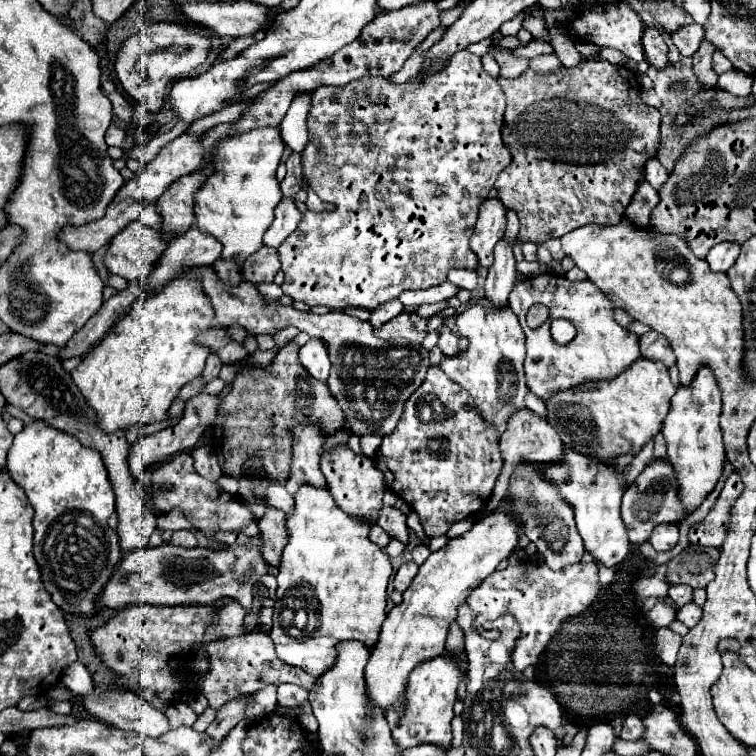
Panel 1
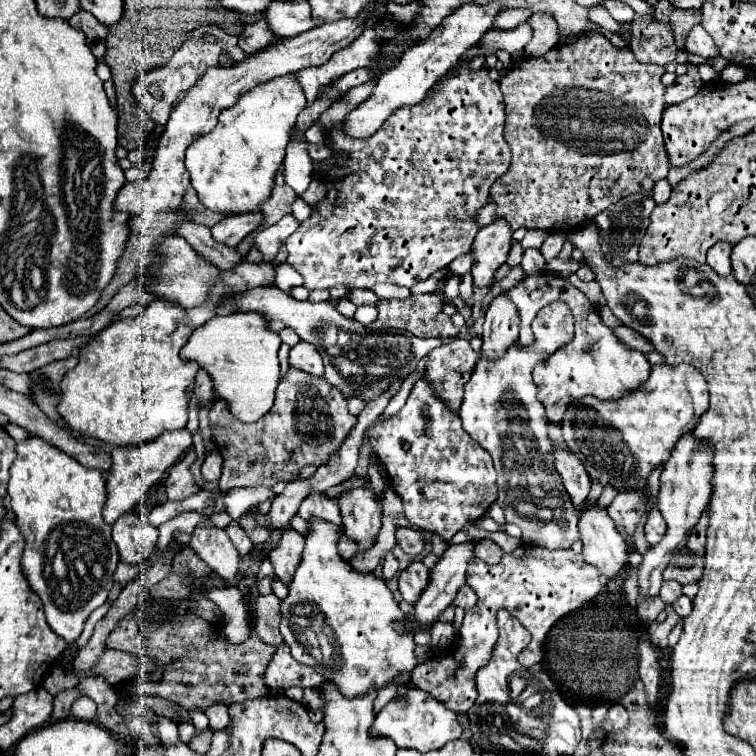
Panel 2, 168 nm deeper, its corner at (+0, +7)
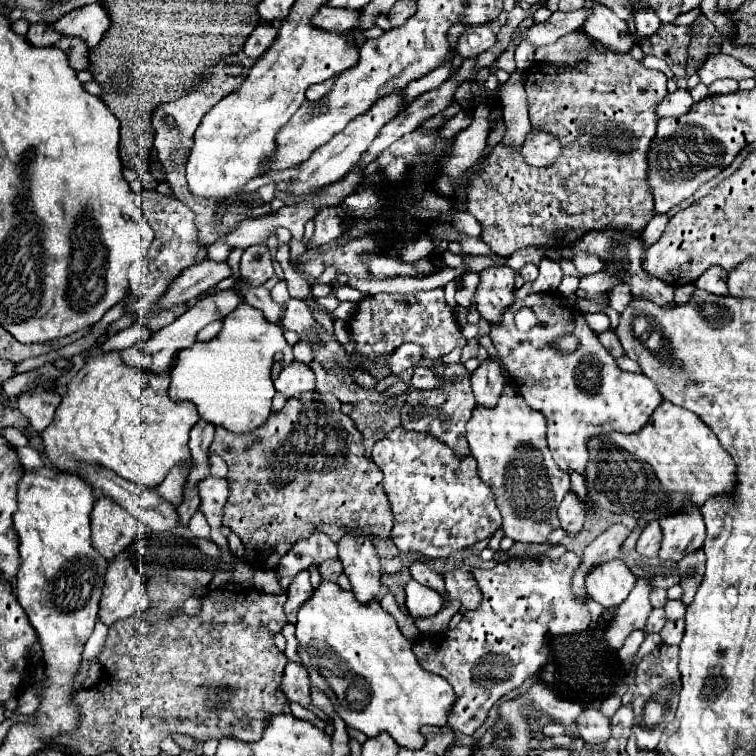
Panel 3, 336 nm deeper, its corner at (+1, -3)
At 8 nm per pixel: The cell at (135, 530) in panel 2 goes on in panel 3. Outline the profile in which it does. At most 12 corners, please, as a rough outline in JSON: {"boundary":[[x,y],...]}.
{"boundary":[[123,552],[107,568],[99,620],[111,626],[153,604]]}

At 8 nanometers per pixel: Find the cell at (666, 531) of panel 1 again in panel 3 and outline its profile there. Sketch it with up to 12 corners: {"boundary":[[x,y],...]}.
{"boundary":[[649,522],[637,540],[637,552],[649,558],[659,554],[659,522]]}

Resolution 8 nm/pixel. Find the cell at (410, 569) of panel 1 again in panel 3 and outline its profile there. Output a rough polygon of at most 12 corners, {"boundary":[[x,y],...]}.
{"boundary":[[415,580],[407,584],[407,608],[413,618],[433,616],[443,596]]}

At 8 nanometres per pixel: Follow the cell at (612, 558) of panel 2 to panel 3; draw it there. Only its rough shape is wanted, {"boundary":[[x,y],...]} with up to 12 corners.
{"boundary":[[617,560],[589,572],[591,600],[615,608],[637,578]]}

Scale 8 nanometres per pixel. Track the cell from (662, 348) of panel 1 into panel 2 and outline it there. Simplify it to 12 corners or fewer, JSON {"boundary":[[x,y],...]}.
{"boundary":[[628,326],[616,328],[618,338],[626,346],[644,354],[656,350],[648,338],[630,330]]}

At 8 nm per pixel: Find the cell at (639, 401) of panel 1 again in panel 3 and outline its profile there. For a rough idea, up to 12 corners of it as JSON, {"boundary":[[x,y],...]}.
{"boundary":[[661,402],[643,434],[589,442],[591,502],[659,520],[729,496],[737,466]]}

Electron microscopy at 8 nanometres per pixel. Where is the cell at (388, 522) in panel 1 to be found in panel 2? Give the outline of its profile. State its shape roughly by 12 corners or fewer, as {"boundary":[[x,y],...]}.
{"boundary":[[406,526],[396,528],[396,544],[410,556],[420,554],[422,534]]}

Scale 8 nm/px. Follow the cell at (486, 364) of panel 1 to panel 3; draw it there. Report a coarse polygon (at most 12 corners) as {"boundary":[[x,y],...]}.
{"boundary":[[517,388],[467,440],[505,536],[543,544],[571,490]]}

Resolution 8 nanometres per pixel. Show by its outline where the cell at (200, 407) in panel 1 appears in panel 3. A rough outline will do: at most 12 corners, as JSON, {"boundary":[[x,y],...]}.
{"boundary":[[101,496],[91,512],[93,548],[111,562],[139,522]]}

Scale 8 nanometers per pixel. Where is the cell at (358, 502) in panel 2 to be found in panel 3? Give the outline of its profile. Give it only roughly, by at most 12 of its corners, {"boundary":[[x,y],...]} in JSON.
{"boundary":[[359,534],[339,544],[339,560],[361,604],[381,592],[375,544]]}

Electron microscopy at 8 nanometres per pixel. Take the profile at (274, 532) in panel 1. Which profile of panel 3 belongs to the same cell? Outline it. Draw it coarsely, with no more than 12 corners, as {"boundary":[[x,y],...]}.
{"boundary":[[299,572],[289,586],[285,616],[297,622],[297,612],[309,600],[309,572]]}

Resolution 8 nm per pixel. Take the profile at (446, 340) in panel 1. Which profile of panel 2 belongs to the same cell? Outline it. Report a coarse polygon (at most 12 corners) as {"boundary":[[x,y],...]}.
{"boundary":[[454,336],[428,354],[426,378],[454,410],[478,352]]}

